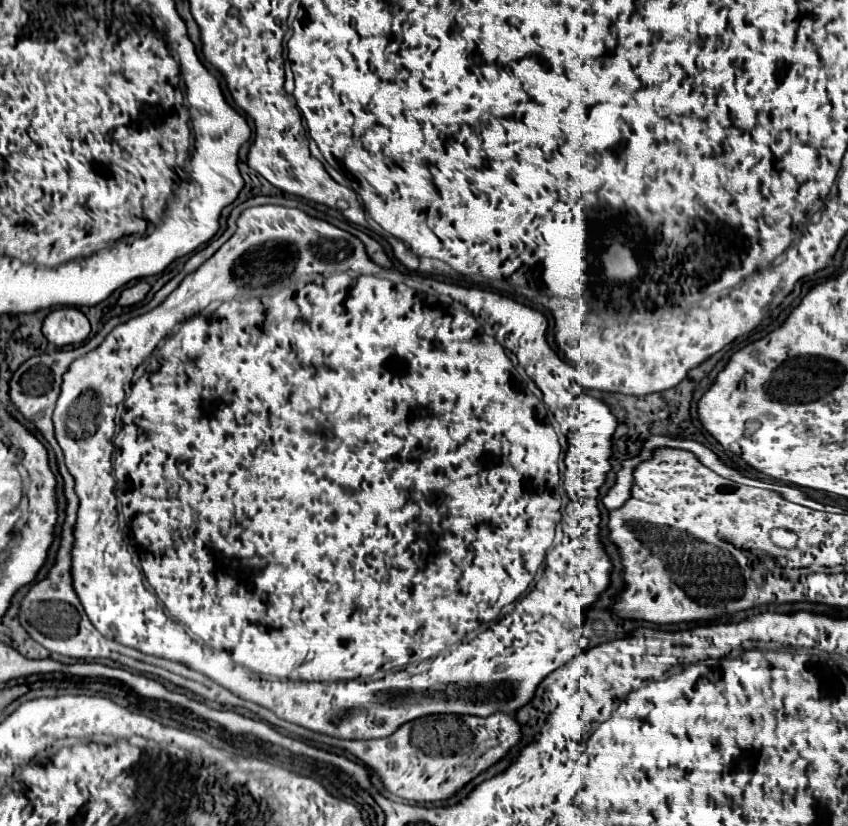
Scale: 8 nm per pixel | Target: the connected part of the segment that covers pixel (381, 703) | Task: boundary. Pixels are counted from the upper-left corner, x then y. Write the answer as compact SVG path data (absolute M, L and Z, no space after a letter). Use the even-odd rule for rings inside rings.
M253 206L253 208L247 208L247 210L245 210L245 212L243 212L243 214L241 214L241 216L239 216L239 220L237 220L237 232L235 232L235 234L233 234L233 236L231 236L231 240L227 240L227 242L225 242L225 244L223 244L223 248L219 248L219 250L217 250L217 252L215 252L215 254L213 254L213 256L211 256L211 258L209 258L209 260L207 260L207 262L205 262L205 264L203 264L203 266L199 266L199 268L197 268L197 270L195 270L195 272L191 272L191 274L189 274L189 276L185 276L185 280L183 280L183 282L181 282L181 284L179 284L179 286L177 286L177 290L173 290L173 292L171 292L171 294L169 294L169 298L167 298L167 300L165 300L165 302L163 302L163 304L159 304L159 306L157 306L157 308L155 308L155 310L151 310L151 312L147 312L147 314L141 314L141 316L135 316L135 318L131 318L131 320L129 320L129 322L125 322L125 324L119 324L119 326L117 326L117 328L115 328L115 330L113 330L113 332L111 332L111 334L109 334L109 336L107 336L107 338L105 338L105 340L103 340L103 342L101 342L101 344L99 344L99 346L97 346L97 348L95 348L95 350L91 350L91 352L87 352L87 354L85 354L85 356L81 356L81 358L77 358L77 360L75 360L75 362L73 362L73 364L71 364L71 368L69 368L69 370L67 370L67 376L63 376L63 392L61 392L61 396L59 396L59 400L57 400L57 408L55 408L55 414L53 414L53 422L55 422L55 436L57 436L57 442L59 442L59 446L61 446L61 448L63 448L63 452L65 452L65 462L67 462L67 468L69 468L69 472L71 472L71 474L73 474L73 478L75 478L75 490L77 490L77 496L79 496L79 518L77 518L77 524L75 524L75 538L77 538L77 542L75 542L75 548L73 548L73 586L75 586L75 592L77 592L77 596L79 596L79 600L81 600L81 604L83 604L83 608L85 608L85 612L87 612L87 616L89 616L89 620L91 620L91 624L93 624L93 626L95 626L95 628L97 628L97 630L99 630L99 632L101 632L101 634L103 634L103 636L105 636L105 638L109 638L109 644L111 644L111 650L113 650L113 652L119 652L119 654L123 654L123 656L131 656L131 658L135 658L135 660L141 660L141 662L149 662L149 664L155 664L155 666L161 666L161 668L165 668L165 670L169 670L169 672L175 672L175 674L181 674L181 676L185 676L185 678L191 678L191 680L195 680L195 682L201 682L201 684L205 684L205 686L211 686L211 684L217 684L217 682L219 682L219 684L221 684L221 686L227 686L227 688L229 688L229 690L231 690L231 692L235 692L235 694L237 694L237 696L241 696L241 698L245 698L245 700L249 700L249 702L255 702L255 704L261 704L261 706L265 706L265 708L269 708L269 710L273 710L273 712L275 712L275 714L277 714L277 716L279 716L279 718L283 718L283 720L287 720L287 722L293 722L293 724L299 724L299 726L303 726L303 728L307 728L307 730L313 730L313 732L319 732L319 734L327 734L327 736L335 736L335 738L345 738L345 740L373 740L373 738L387 738L387 736L389 736L389 734L391 734L391 732L395 732L395 730L397 730L397 728L399 728L399 726L403 726L403 724L405 724L405 722L411 722L411 720L415 720L415 718L421 718L421 716L429 716L429 714L471 714L471 716L491 716L491 714L495 714L495 712L507 712L507 714L511 714L511 712L515 712L515 710L517 710L517 708L521 708L521 706L525 706L525 704L527 704L527 702L529 702L529 700L531 700L531 698L533 698L533 694L535 694L535 690L537 690L537 686L539 686L539 682L541 682L541 680L543 680L543 678L545 678L545 676L547 676L547 674L551 674L551 672L553 672L553 670L555 670L555 668L559 668L559 666L561 666L561 664L565 664L565 662L569 662L569 660L573 660L573 658L575 658L575 656L577 656L577 652L579 652L579 638L581 638L581 636L583 636L583 622L585 622L585 608L587 608L587 606L589 606L589 604L593 604L593 602L595 602L595 600L597 600L597 596L599 596L599 594L601 594L601 592L603 592L603 590L605 590L605 588L607 588L607 586L609 586L609 568L611 568L611 562L609 562L609 556L607 556L607 554L605 554L605 550L603 550L603 546L601 546L601 542L599 542L599 522L601 522L601 518L599 518L599 508L597 508L597 496L599 496L599 486L601 486L601 484L603 484L603 482L605 482L605 474L607 474L607 472L609 472L609 470L611 470L611 464L609 464L609 458L611 458L611 436L613 436L613 432L615 432L615 428L617 428L617 420L615 420L615 416L613 416L613 414L611 414L611 410L609 410L609 408L607 408L607 406L605 406L605 404L603 404L603 402L601 402L601 400L597 400L597 398L593 398L593 396L589 396L589 394L587 394L587 392L585 392L585 390L583 390L583 386L581 386L581 384L577 384L577 382L575 382L575 378L573 378L573 366L569 366L569 364L567 364L567 362L563 362L563 360L561 360L561 358L559 358L559 356L557 356L557 354L555 354L555 352L553 352L553 350L551 350L551 348L549 348L549 344L547 344L547 340L545 340L545 332L547 332L547 320L545 320L545 316L543 316L543 314L541 314L541 312L539 312L539 310L533 310L533 308L529 308L529 306L523 306L523 304L519 304L519 302L515 302L515 300L511 300L511 298L505 298L505 296L503 296L503 295L501 295L501 294L499 294L499 293L497 293L497 292L494 292L494 291L491 291L491 290L483 290L483 289L481 289L481 288L477 288L477 287L469 287L469 288L467 288L467 287L463 287L463 286L453 286L453 284L449 284L449 283L445 283L445 282L437 282L437 280L433 280L433 278L419 278L419 282L421 282L421 286L419 286L419 288L411 288L411 286L407 286L407 284L403 284L403 282L393 282L393 280L389 280L389 278L393 278L393 274L391 274L391 270L383 270L383 268L381 268L381 266L377 266L377 264L375 264L375 262L371 262L371 258L369 258L369 256L367 256L367 252L365 252L365 246L363 246L363 242L361 242L361 240L359 240L359 238L355 238L355 236L353 236L353 234L349 234L349 232L345 232L345 230L341 230L341 228L337 228L337 226L333 226L333 224L329 224L329 222L323 222L323 220L317 220L317 218L311 218L311 216L307 216L307 214L305 214L305 212L301 212L301 210L297 210L297 208L283 208L283 206ZM267 242L275 242L275 244L277 244L277 242L287 242L287 244L291 244L291 246L295 246L295 248L297 248L297 262L295 262L295 250L291 250L291 246L263 246L263 244L267 244ZM237 294L240 294L240 302L237 302L237 300L233 300L233 298L235 298L235 296L237 296ZM211 302L223 302L223 304L221 304L221 306L219 306L219 308L217 308L217 310L215 310L215 312L211 312L211 314L209 314L209 316L203 316L203 314L197 314L197 312L201 312L201 310L203 310L203 308L207 308L207 306L209 306L209 304L211 304ZM481 322L485 322L485 324L489 324L489 326L491 326L491 328L493 328L493 330L495 330L495 336L497 336L497 340L495 340L495 336L489 336L489 334L485 334L485 330L483 330L483 326L481 326ZM505 348L509 348L509 350L511 350L511 352L513 352L513 354L515 354L515 356L517 356L517 360L519 360L519 364L521 364L521 366L523 366L523 368L525 368L525 372L527 372L527 376L529 376L529 378L530 378L530 379L531 379L531 380L532 380L532 381L533 381L533 382L534 382L534 384L537 384L537 388L539 388L539 390L541 390L541 392L543 392L543 394L542 394L542 400L539 400L539 398L537 398L537 394L535 394L535 392L533 392L533 390L531 390L531 388L529 388L529 386L521 386L521 376L519 376L519 372L517 372L517 370L515 370L515 366L513 366L513 362L511 362L511 360L509 360L509 358L507 358L507 354L505 354ZM129 384L131 384L131 392L129 392L129 394L127 394L127 398L125 398L125 400L123 400L123 396L125 396L125 388L127 388L127 386L129 386ZM122 400L123 400L123 414L121 414L121 416L123 416L123 426L121 426L121 430L119 430L119 434L117 434L117 436L115 436L115 440L113 440L113 442L111 442L111 438L113 438L113 436L114 436L114 431L115 431L115 416L116 416L116 414L117 414L117 411L118 411L118 407L119 407L119 405L120 405L120 404L121 404L121 403L122 403ZM547 409L548 409L548 410L549 410L549 411L550 411L550 412L552 412L552 413L553 413L553 416L555 416L555 420L557 420L557 424L559 424L559 428L561 428L561 432L565 432L565 436L567 436L567 442L569 442L569 450L567 450L567 456L565 456L565 466L567 466L567 472L565 472L565 490L567 490L567 496L569 496L569 498L571 498L571 502L569 502L569 506L567 506L567 508L565 508L565 514L563 514L563 518L561 518L561 526L563 526L563 540L561 540L561 542L559 542L559 544L557 544L557 546L555 546L555 550L551 550L551 552L549 552L549 556L547 556L547 560L545 560L545 572L543 572L543 578L541 578L541 580L539 580L539 582L535 582L535 586L533 586L533 588L531 588L531 590L529 590L529 594L525 594L525 596L523 596L523 598L519 598L519 600L517 600L517 596L519 596L519 594L521 594L521 586L529 586L529 584L531 584L531 576L535 576L535 572L537 572L537 568L539 568L539 564L541 564L541 562L543 562L543 558L545 558L545 556L546 556L546 554L547 554L547 551L548 551L548 550L549 550L549 548L550 548L550 547L551 547L551 546L552 546L552 544L553 544L553 540L554 540L554 537L555 537L555 529L556 529L556 526L557 526L557 523L558 523L558 522L559 522L559 514L561 514L561 512L559 512L559 508L561 508L561 496L559 496L559 490L557 490L557 484L559 484L559 468L557 468L557 462L559 462L559 450L561 450L561 446L559 446L559 442L557 442L557 434L555 434L555 430L553 430L553 426L551 426L551 422L549 422L549 418L547 418ZM113 444L115 444L115 464L113 464L113 476L115 476L115 484L113 484L113 476L111 476L111 452L113 452ZM115 494L117 494L117 500L119 500L119 502L121 502L121 506L123 506L123 514L125 514L125 520L127 520L127 528L129 528L129 538L131 538L131 542L133 542L133 544L135 544L135 542L137 542L137 548L135 548L135 550L137 550L137 556L139 556L139 566L141 566L141 570L143 570L143 572L141 572L141 570L139 570L139 568L137 568L137 566L135 566L135 562L133 562L133 558L131 558L131 554L129 554L129 550L127 550L127 542L125 542L125 534L123 534L123 530L121 530L121 528L119 528L119 524L117 524L117 512L115 512L115 504L117 504L117 500L115 500ZM379 671L381 671L381 672L385 672L385 676L383 676L383 678L379 678L379 680L371 680L371 676L375 676L375 674L377 674L377 673L378 673L378 672L379 672Z

